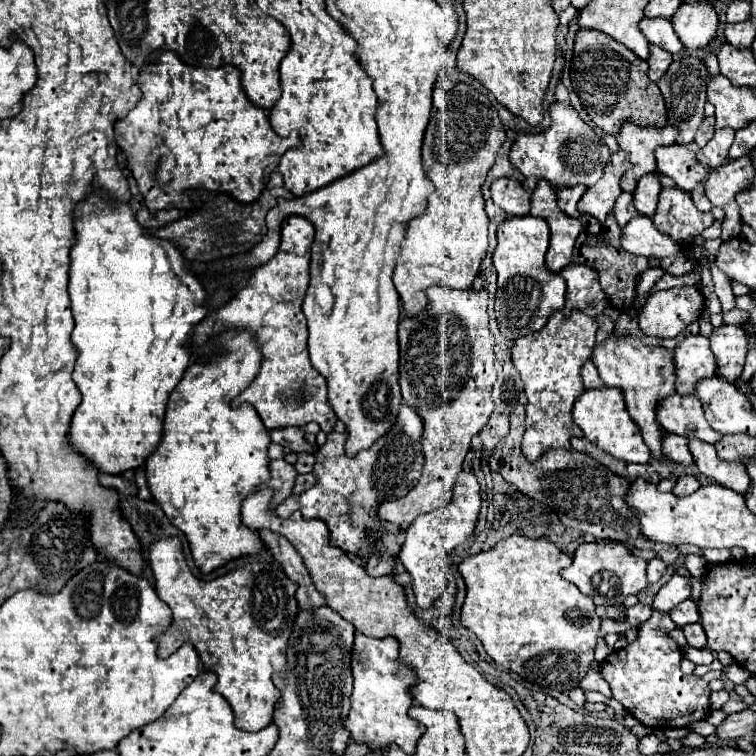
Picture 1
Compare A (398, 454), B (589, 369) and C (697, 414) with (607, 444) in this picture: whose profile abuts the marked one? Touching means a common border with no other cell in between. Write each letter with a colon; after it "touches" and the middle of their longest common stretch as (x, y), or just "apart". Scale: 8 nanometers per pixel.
A: apart
B: touches (594, 387)
C: apart

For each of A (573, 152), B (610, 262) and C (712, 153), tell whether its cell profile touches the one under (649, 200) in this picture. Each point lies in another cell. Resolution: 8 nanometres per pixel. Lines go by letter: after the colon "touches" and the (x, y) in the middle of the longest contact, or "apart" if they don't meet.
A: apart
B: apart
C: apart

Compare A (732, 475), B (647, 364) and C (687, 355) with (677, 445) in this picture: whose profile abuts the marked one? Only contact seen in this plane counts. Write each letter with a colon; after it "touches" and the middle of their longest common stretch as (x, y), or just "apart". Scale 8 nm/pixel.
A: touches (690, 452)
B: touches (661, 447)
C: apart

